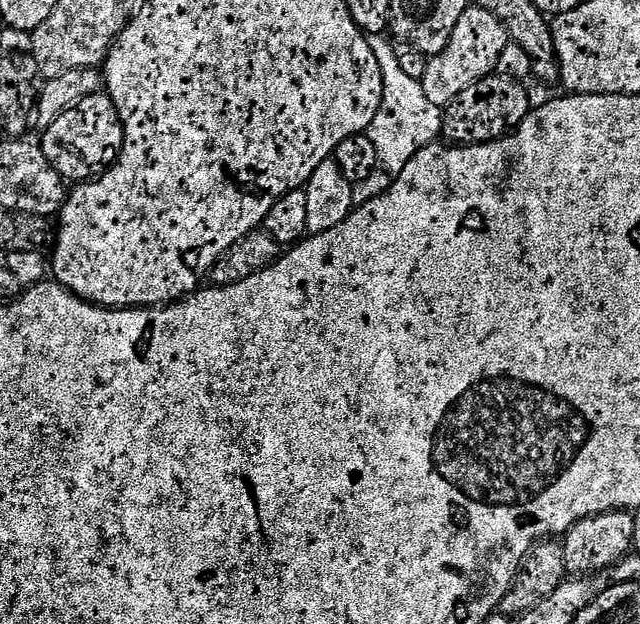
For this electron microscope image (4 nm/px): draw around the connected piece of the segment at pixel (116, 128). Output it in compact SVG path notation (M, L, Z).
M107 94L78 102L78 106L66 110L62 118L43 129L42 135L42 147L50 166L68 182L91 182L103 176L119 160L124 148L124 122L112 97Z

